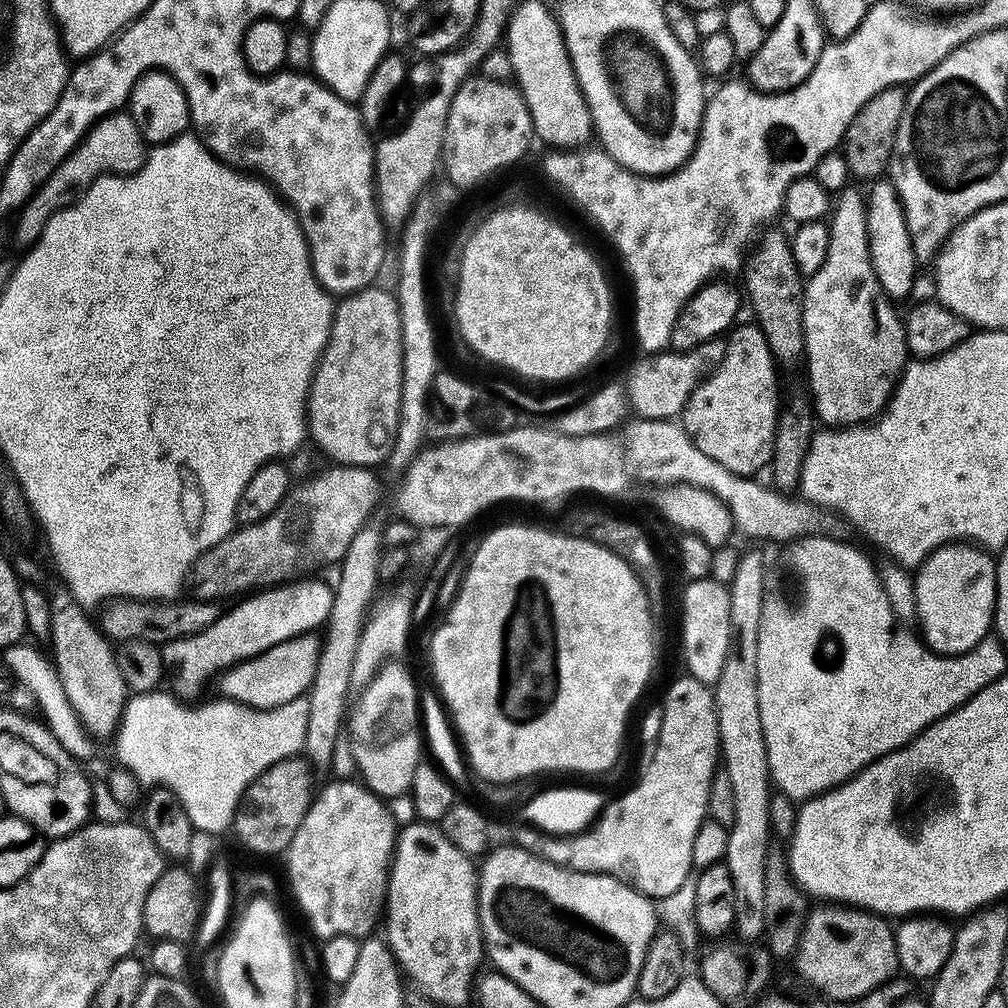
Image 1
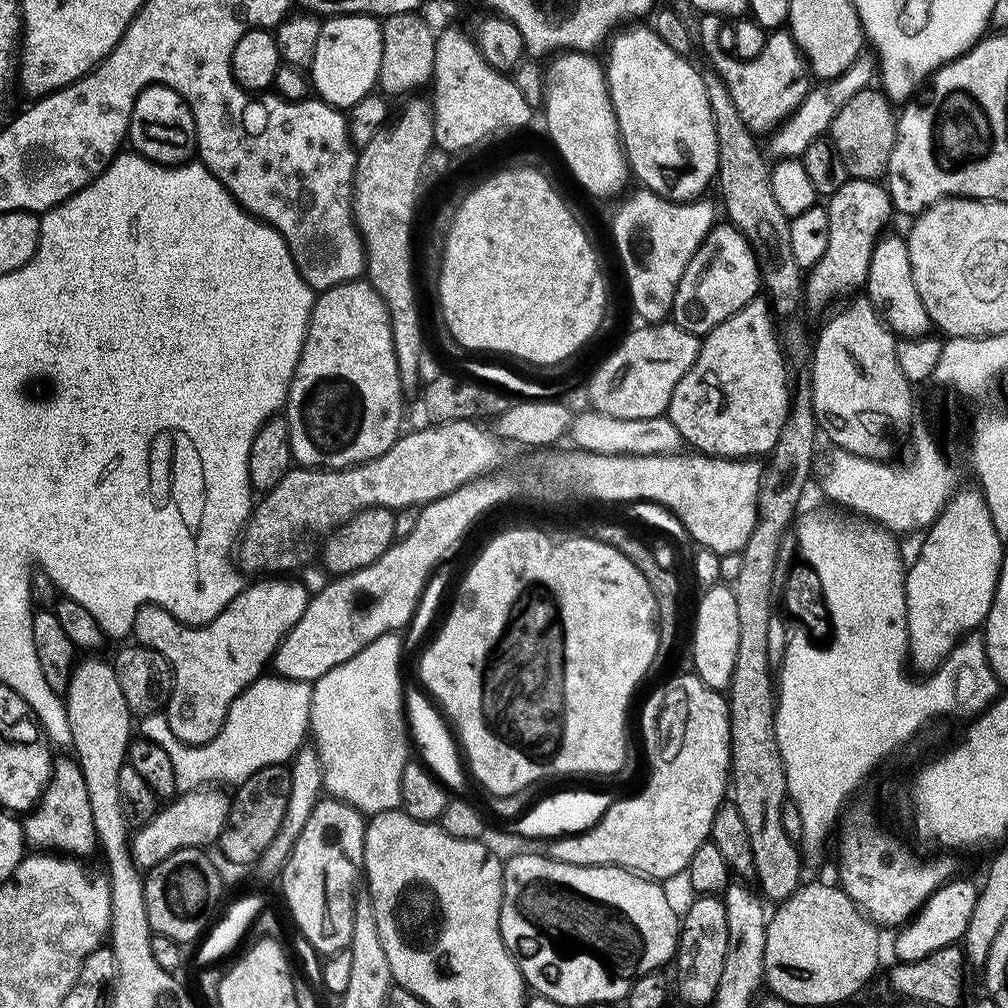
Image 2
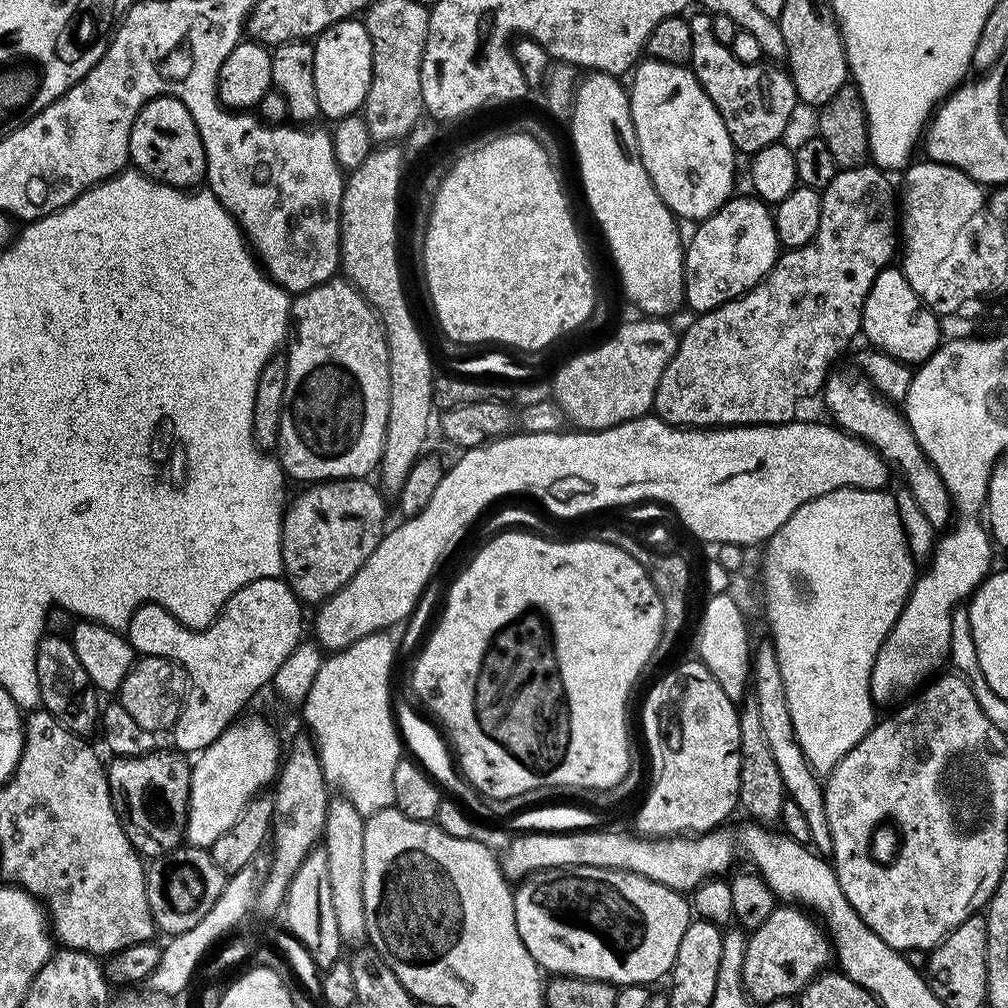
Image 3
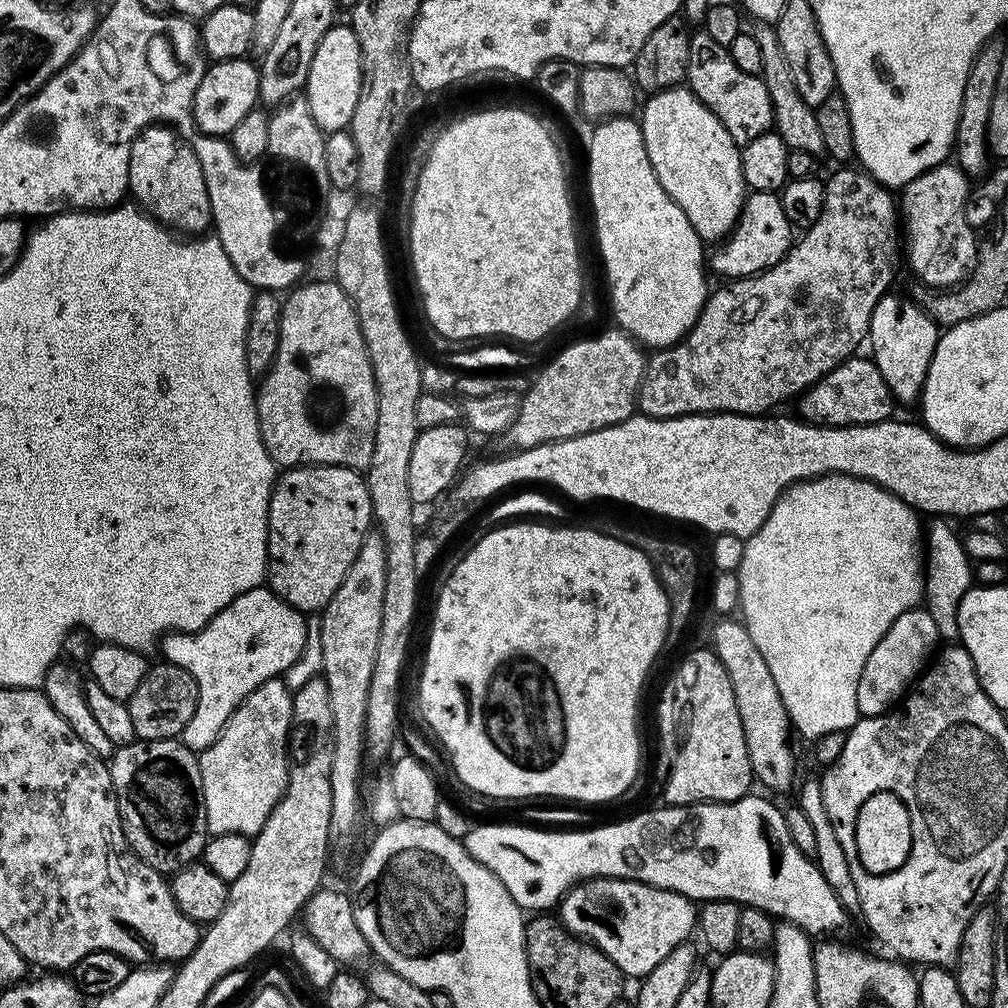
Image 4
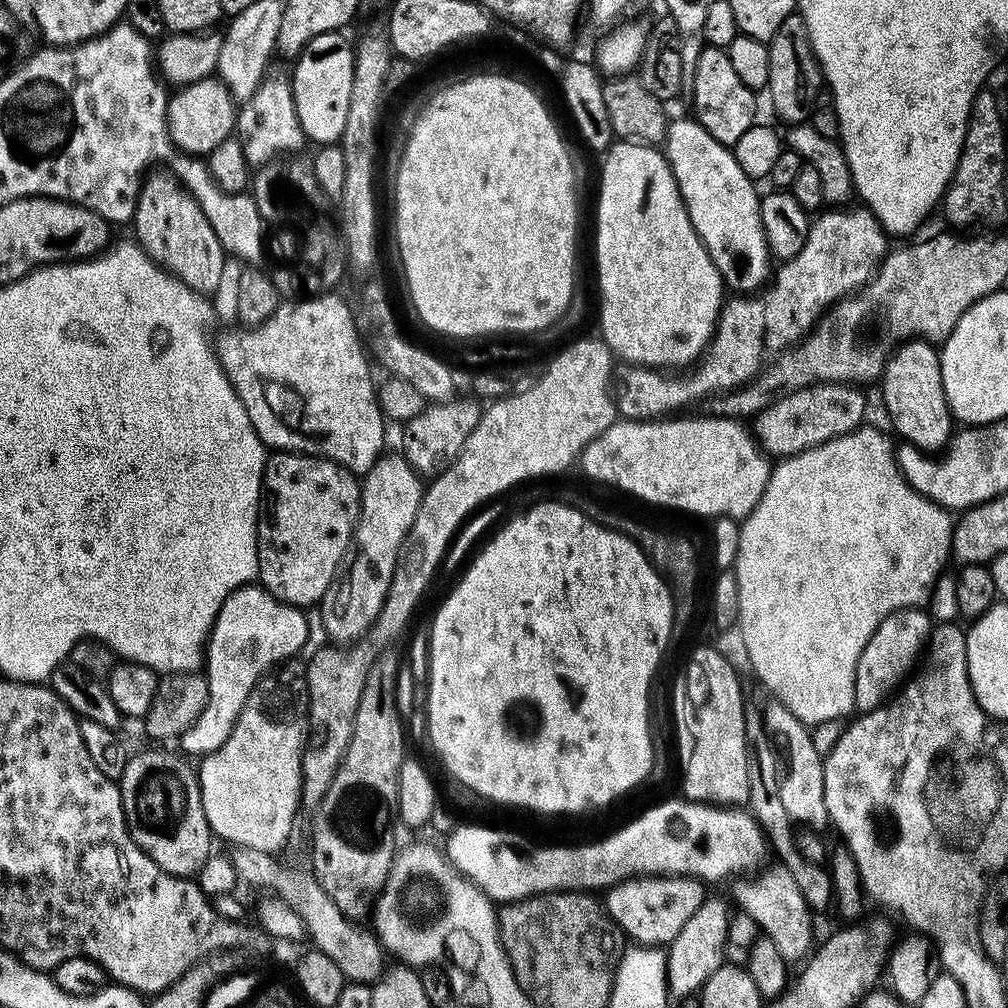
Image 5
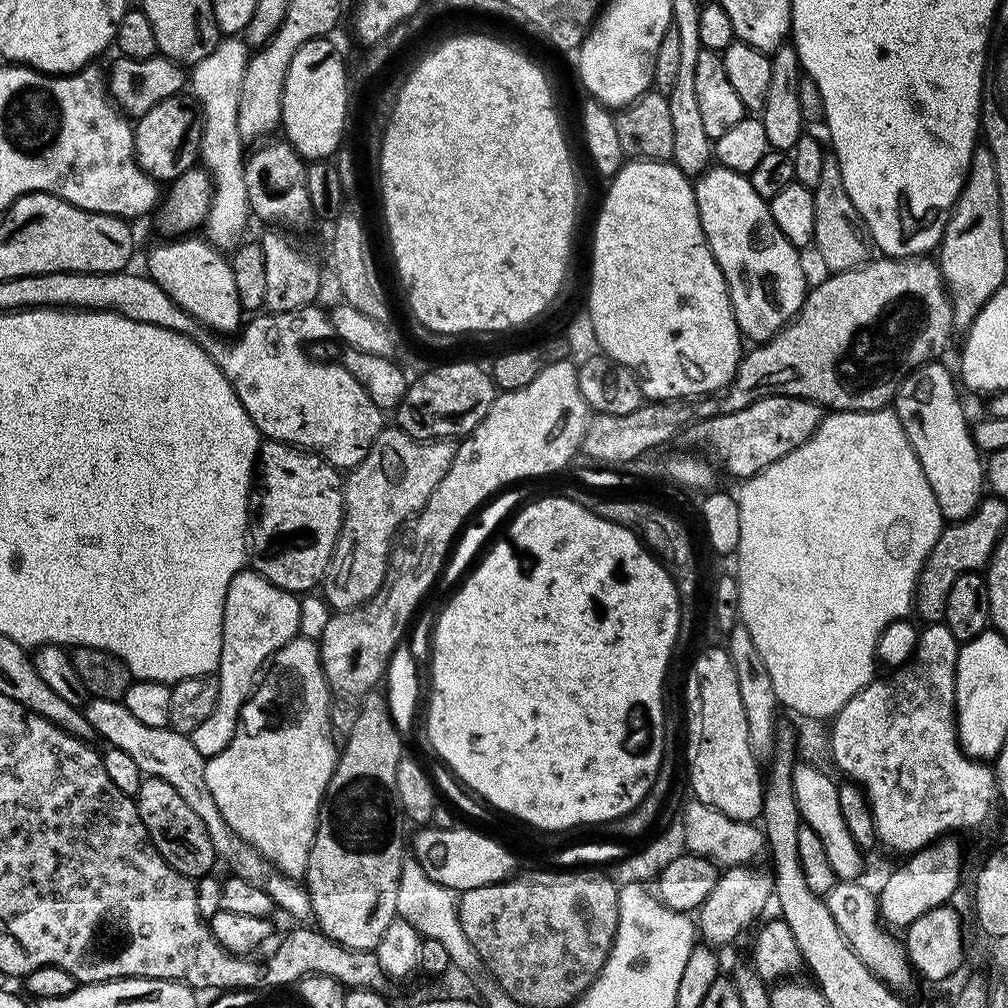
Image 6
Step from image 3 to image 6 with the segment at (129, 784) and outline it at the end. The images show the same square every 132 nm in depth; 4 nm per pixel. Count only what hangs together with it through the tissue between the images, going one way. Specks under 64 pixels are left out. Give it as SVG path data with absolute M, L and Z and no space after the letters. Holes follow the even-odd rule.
M145 775L134 799L138 814L142 818L142 826L146 826L152 845L171 868L189 878L207 876L213 871L212 867L218 864L218 857L206 826L202 824L201 818L186 806L185 799L178 794L174 786L162 778Z

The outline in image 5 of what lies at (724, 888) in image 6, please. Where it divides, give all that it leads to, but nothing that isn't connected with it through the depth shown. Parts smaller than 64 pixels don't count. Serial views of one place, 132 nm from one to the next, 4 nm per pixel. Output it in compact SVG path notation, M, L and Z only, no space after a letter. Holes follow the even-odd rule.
M705 899L694 914L690 914L690 922L678 930L678 938L667 945L668 957L668 995L672 998L692 998L704 987L710 974L725 963L724 947L728 937L728 921L730 911L720 900Z

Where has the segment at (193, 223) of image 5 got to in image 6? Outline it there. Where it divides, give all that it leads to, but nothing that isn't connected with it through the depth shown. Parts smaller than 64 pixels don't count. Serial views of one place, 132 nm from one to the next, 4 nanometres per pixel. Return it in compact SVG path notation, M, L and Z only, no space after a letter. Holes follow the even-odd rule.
M172 238L156 244L148 252L147 275L152 277L182 310L217 334L232 334L241 327L242 309L238 302L238 289L234 286L232 261L221 249L207 239Z

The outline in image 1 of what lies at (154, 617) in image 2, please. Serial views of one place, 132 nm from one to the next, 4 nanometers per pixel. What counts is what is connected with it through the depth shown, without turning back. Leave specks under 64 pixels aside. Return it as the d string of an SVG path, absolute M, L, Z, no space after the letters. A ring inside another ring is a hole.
M301 578L253 591L251 594L237 599L235 601L237 604L229 612L228 609L221 611L220 617L210 626L206 626L206 630L163 645L164 666L170 673L170 680L172 676L171 691L180 698L196 696L203 690L204 683L211 676L212 679L219 677L225 668L233 668L235 664L249 660L251 656L262 654L266 650L270 650L270 646L278 646L278 642L286 642L295 636L315 633L327 621L334 591L331 583L323 584L322 581L316 579L320 578Z

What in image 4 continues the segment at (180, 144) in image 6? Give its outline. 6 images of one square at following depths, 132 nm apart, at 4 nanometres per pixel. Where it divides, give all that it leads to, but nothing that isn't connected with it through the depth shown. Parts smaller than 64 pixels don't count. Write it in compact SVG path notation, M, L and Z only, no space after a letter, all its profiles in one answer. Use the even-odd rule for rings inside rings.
M251 59L217 60L207 65L202 82L194 93L192 117L197 128L211 136L231 137L234 126L257 107L260 98L260 69Z

